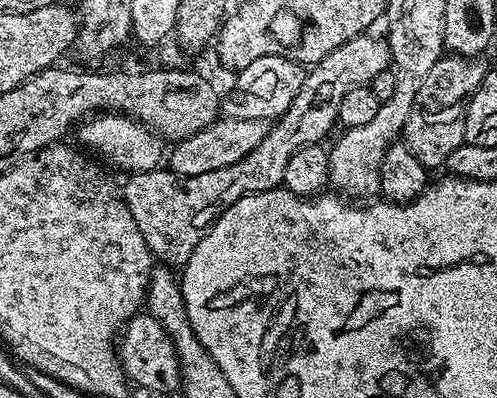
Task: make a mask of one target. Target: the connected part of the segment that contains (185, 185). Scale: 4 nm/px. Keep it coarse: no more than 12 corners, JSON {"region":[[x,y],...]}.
{"region":[[351,38],[239,162],[123,184],[158,261],[184,266],[239,198],[282,187],[330,139],[343,94],[390,71],[388,39]]}

